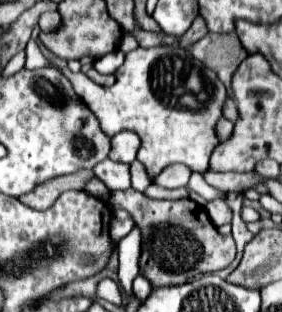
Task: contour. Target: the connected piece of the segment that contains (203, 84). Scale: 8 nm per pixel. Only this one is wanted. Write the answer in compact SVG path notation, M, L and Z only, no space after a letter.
M159 46L159 48L137 48L125 56L123 66L117 70L117 82L109 88L97 86L83 72L73 74L69 68L57 68L65 78L73 84L75 94L83 100L89 110L99 118L103 134L109 138L121 130L131 130L141 138L141 148L137 152L137 160L145 166L149 178L153 180L163 168L169 164L185 164L192 172L204 173L209 168L209 156L219 144L215 126L223 116L223 104L227 100L227 88L219 82L213 70L207 70L203 62L185 54L181 46Z

